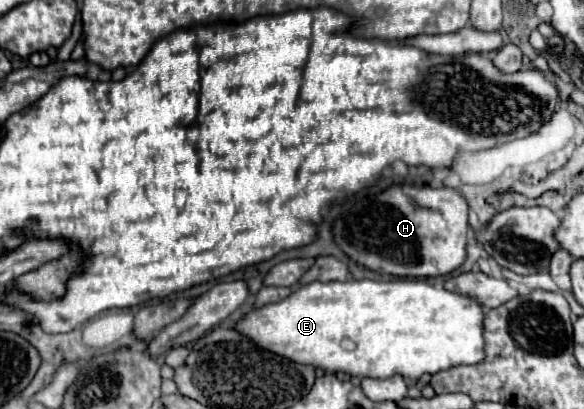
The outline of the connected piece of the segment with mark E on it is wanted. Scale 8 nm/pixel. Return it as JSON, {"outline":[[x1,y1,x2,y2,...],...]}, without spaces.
{"outline":[[395,278,395,280,347,280,347,282,311,282,307,286,301,286,299,290,295,290,291,296,287,296,283,302,277,302,277,304,265,304,263,308,255,308,251,312,247,312,245,316,241,316,235,324,235,330,253,340,259,348,267,348,269,352,275,352,283,358,289,358,289,360,295,360,299,364,313,364,315,368,321,368,325,372,347,372,351,376,359,376,359,378,389,378,393,374,401,374,405,378,413,378,417,380,421,374,429,372,429,374,435,374,435,372,441,372,441,370,447,370,447,368,453,368,457,364,477,364,485,358,485,352,483,352,483,316,485,316,485,310,481,308,481,304,469,296,461,296,461,294,455,294,455,292,449,292,445,288,435,288,431,284,427,284,425,280,409,280,409,278]]}

